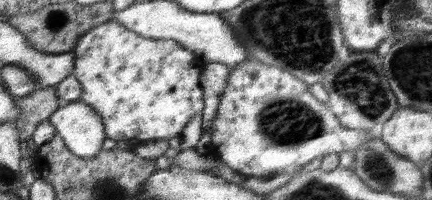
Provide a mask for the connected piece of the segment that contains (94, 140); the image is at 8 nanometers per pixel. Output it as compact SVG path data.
M75 101L59 108L49 120L56 128L61 143L75 155L91 159L104 151L103 143L109 139L106 121L86 101Z

